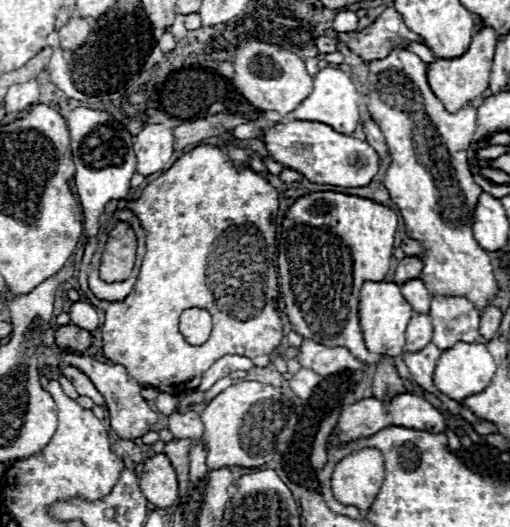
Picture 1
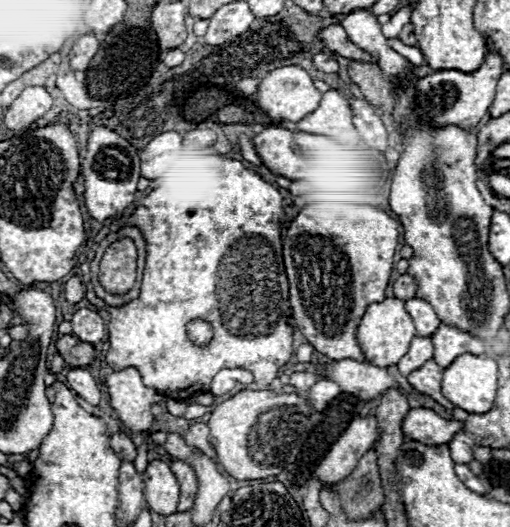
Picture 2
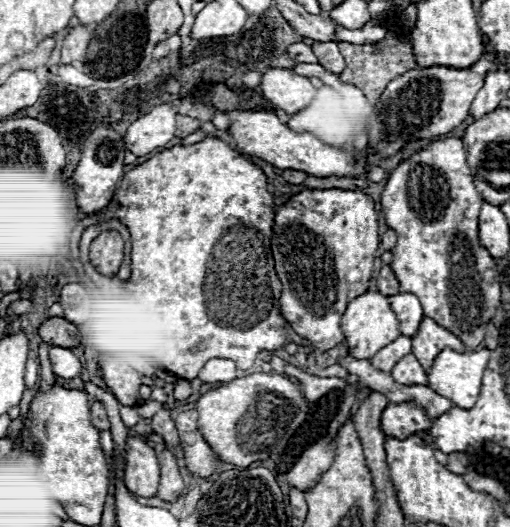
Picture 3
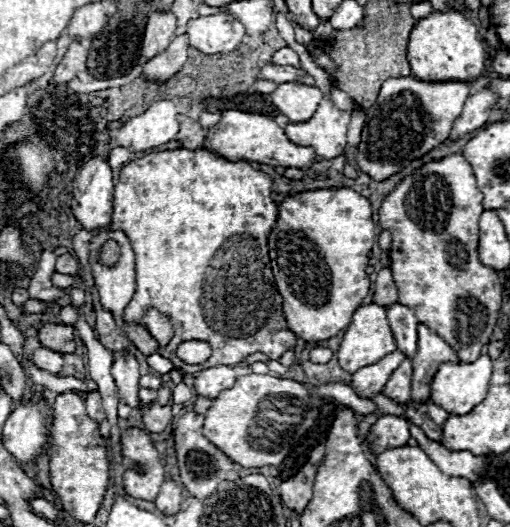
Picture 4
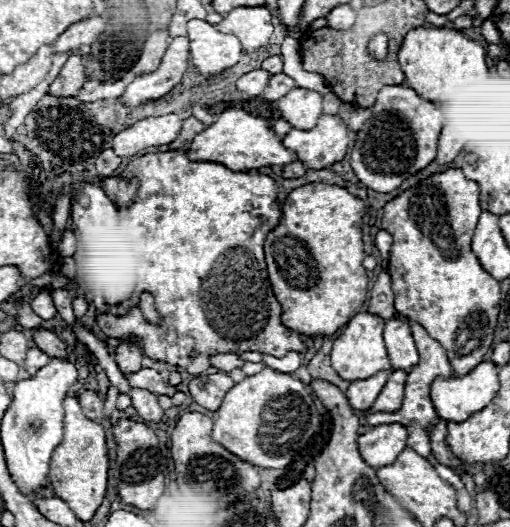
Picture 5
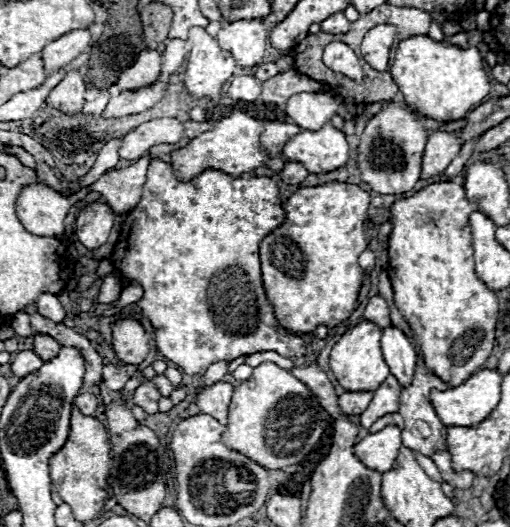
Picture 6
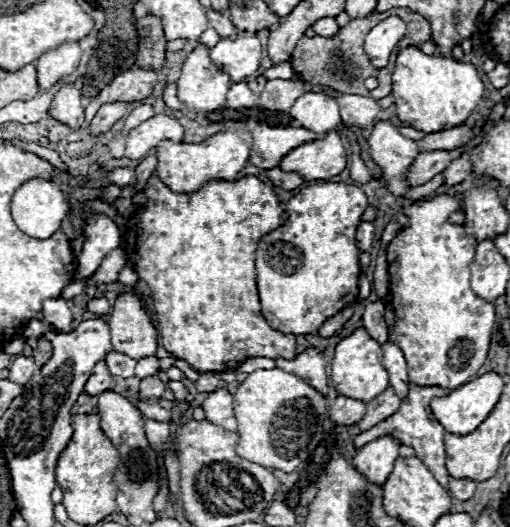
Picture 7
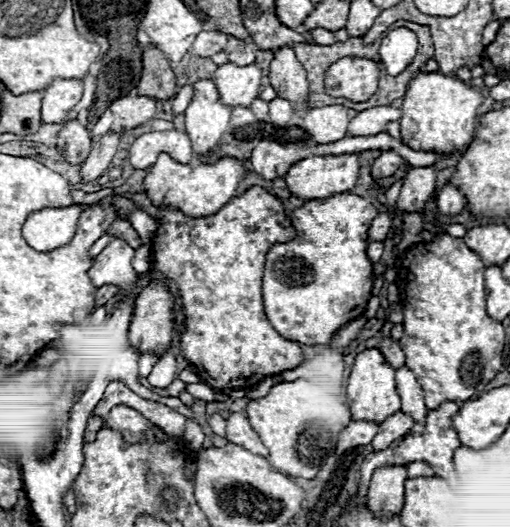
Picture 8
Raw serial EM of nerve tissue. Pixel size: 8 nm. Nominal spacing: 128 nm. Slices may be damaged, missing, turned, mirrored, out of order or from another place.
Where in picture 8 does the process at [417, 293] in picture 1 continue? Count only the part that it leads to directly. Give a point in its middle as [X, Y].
[414, 397]

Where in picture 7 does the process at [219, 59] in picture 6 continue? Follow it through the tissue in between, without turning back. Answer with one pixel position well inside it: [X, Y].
[203, 87]

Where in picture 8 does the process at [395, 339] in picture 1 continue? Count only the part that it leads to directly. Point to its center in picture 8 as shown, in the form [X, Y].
[371, 392]

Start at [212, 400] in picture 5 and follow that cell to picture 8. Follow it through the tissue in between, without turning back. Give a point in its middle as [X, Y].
[239, 432]

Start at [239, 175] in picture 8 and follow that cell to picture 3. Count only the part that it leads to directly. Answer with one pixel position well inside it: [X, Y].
[258, 134]

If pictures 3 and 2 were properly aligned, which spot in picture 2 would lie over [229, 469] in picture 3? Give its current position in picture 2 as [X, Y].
[247, 486]

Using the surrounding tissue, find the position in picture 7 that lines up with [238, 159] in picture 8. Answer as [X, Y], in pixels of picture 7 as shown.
[229, 145]

